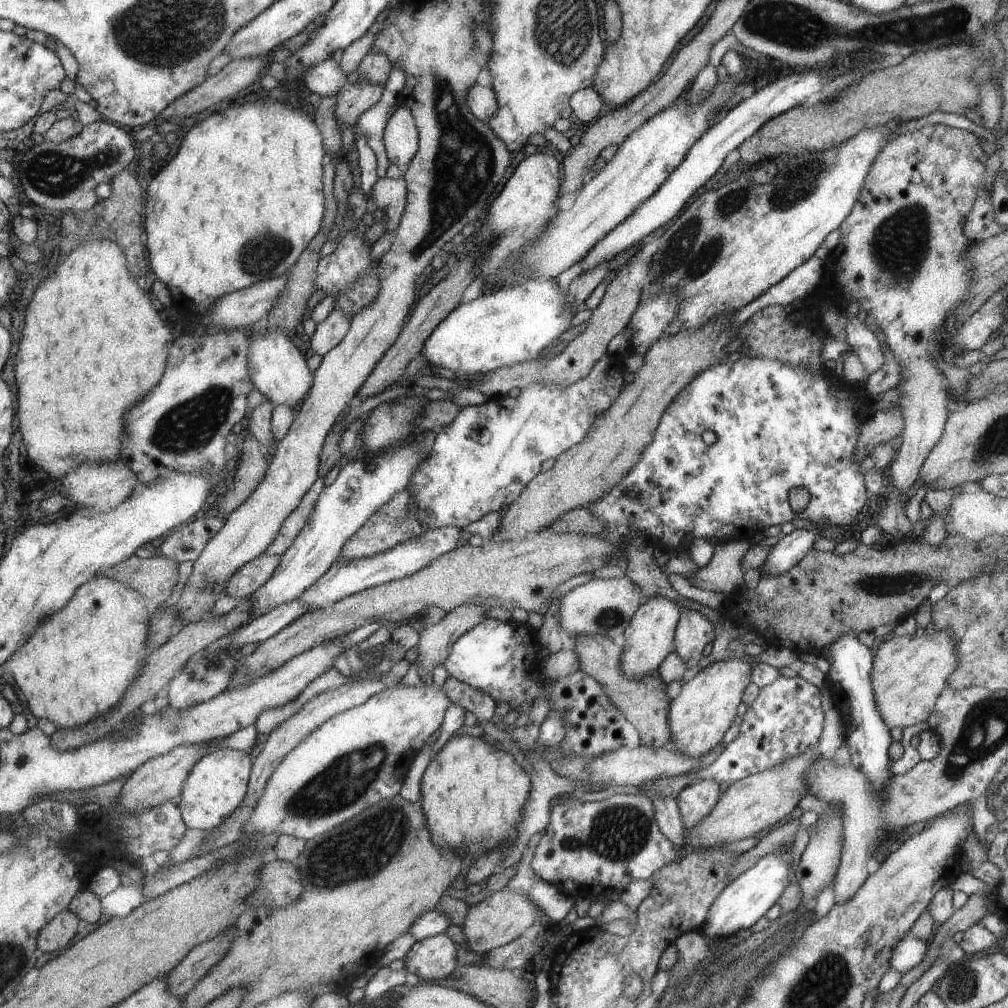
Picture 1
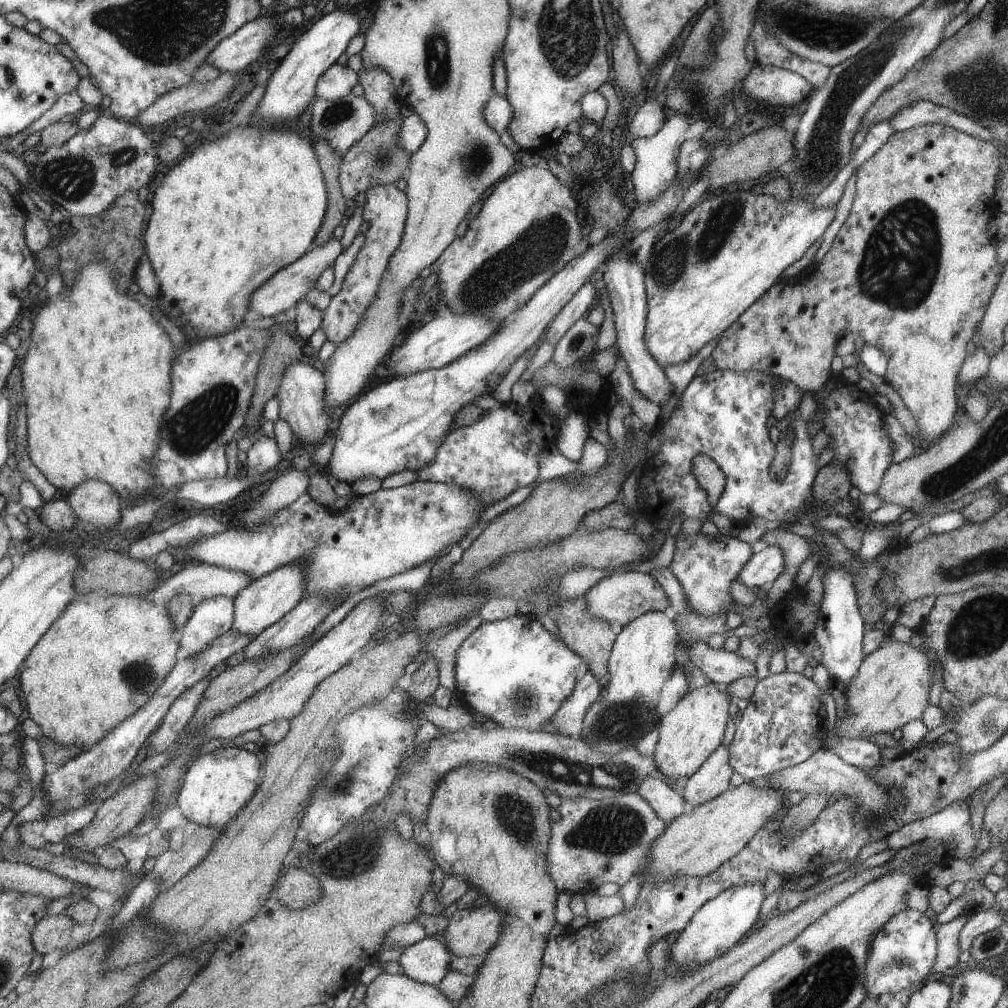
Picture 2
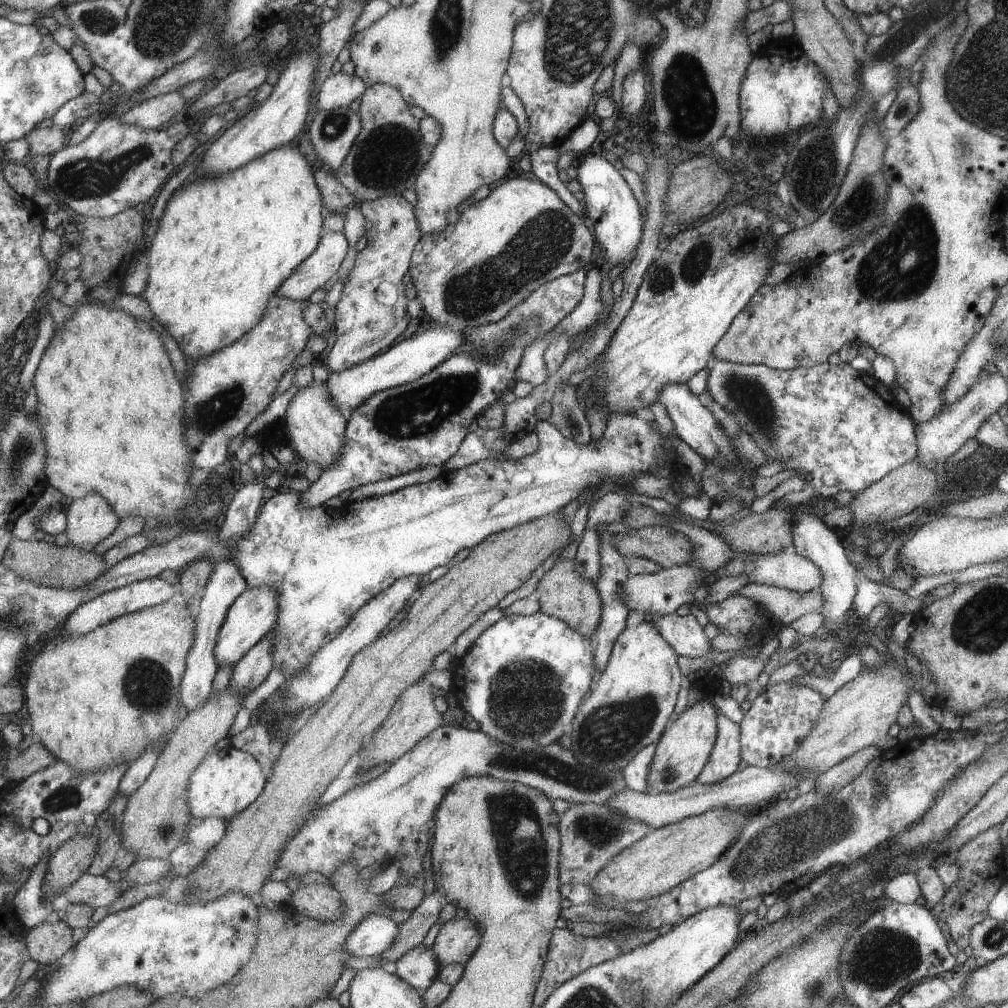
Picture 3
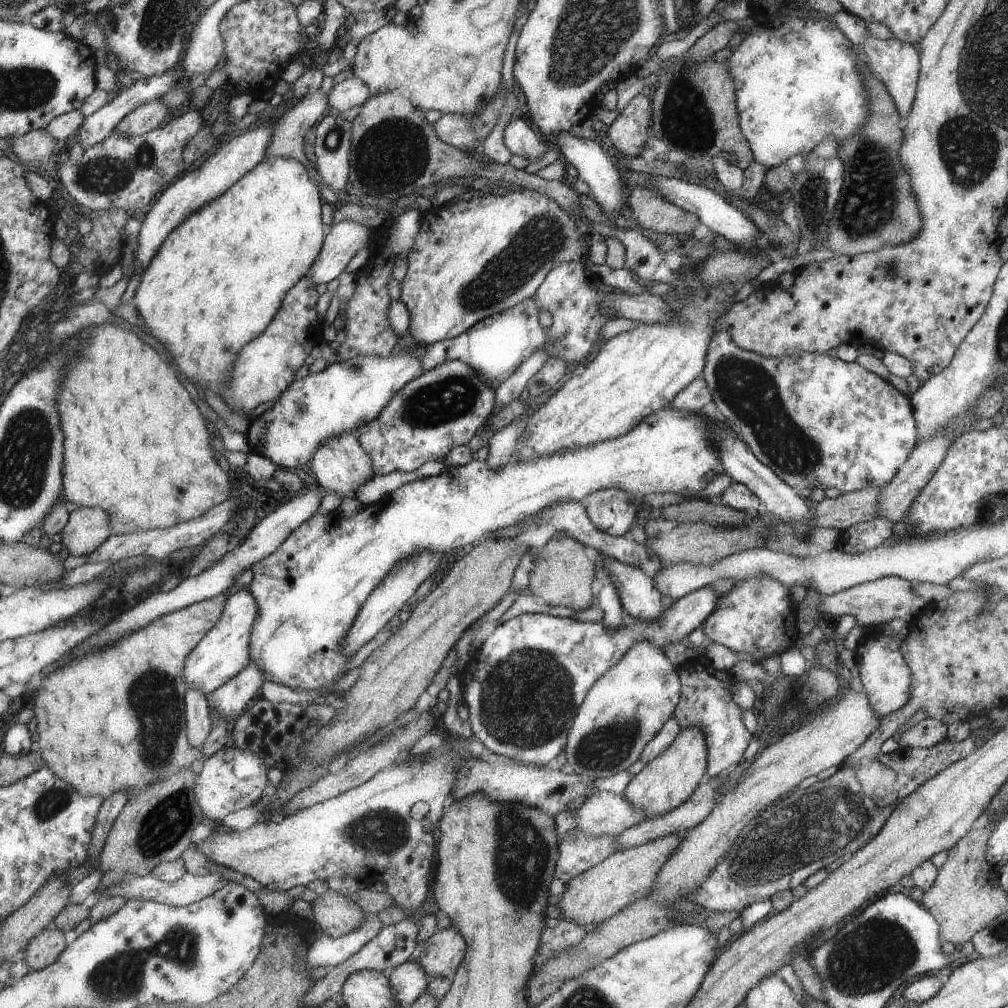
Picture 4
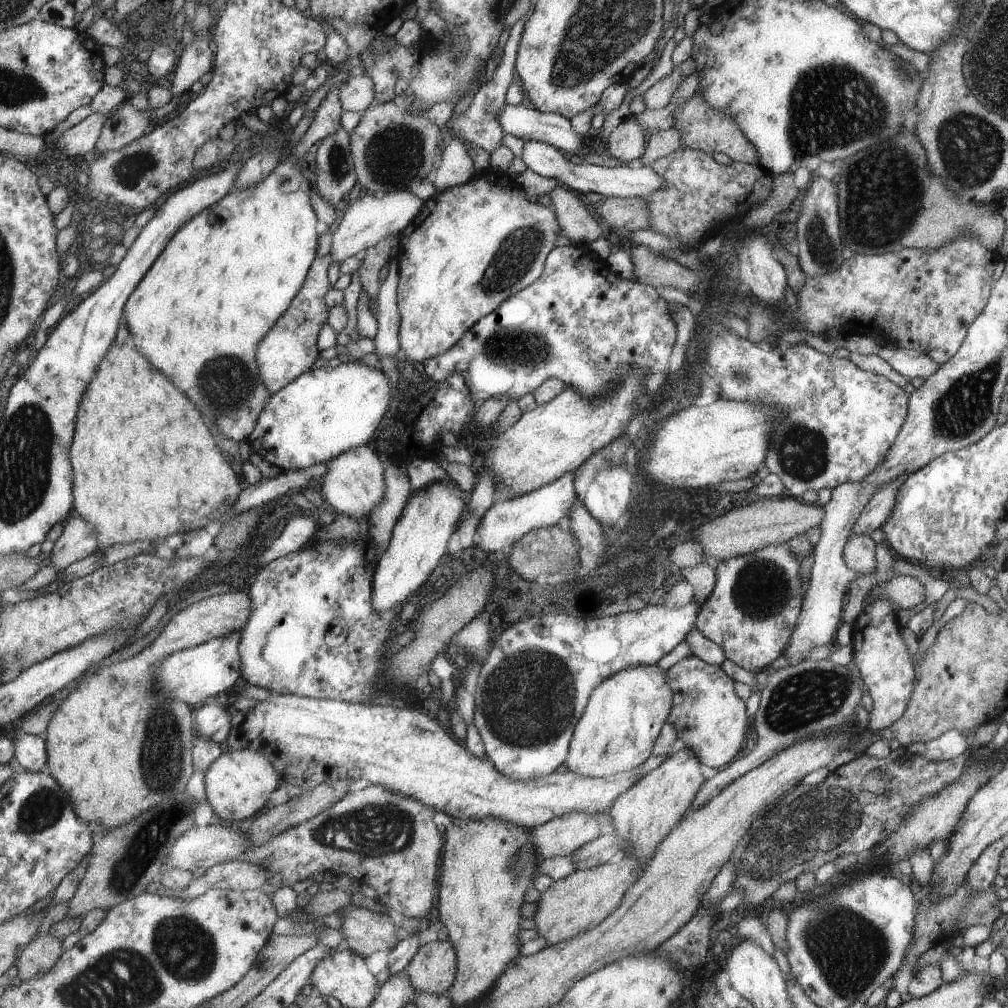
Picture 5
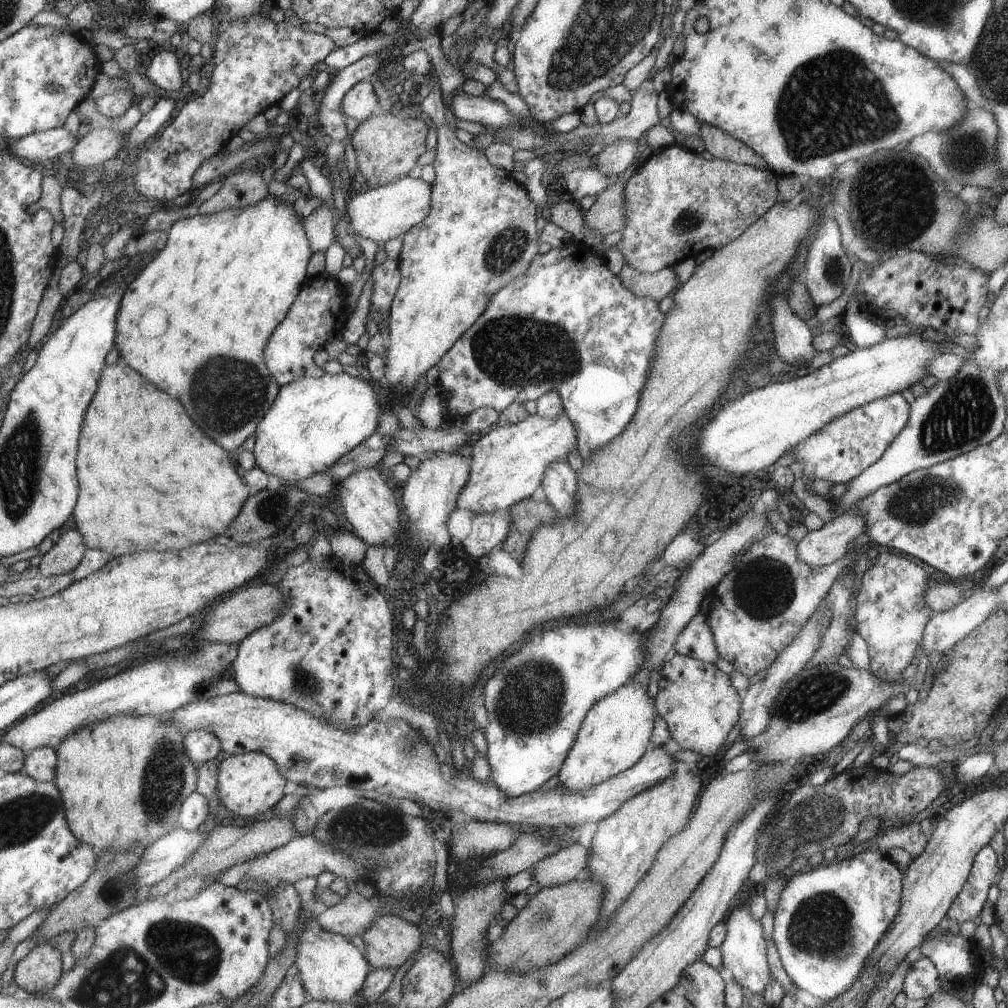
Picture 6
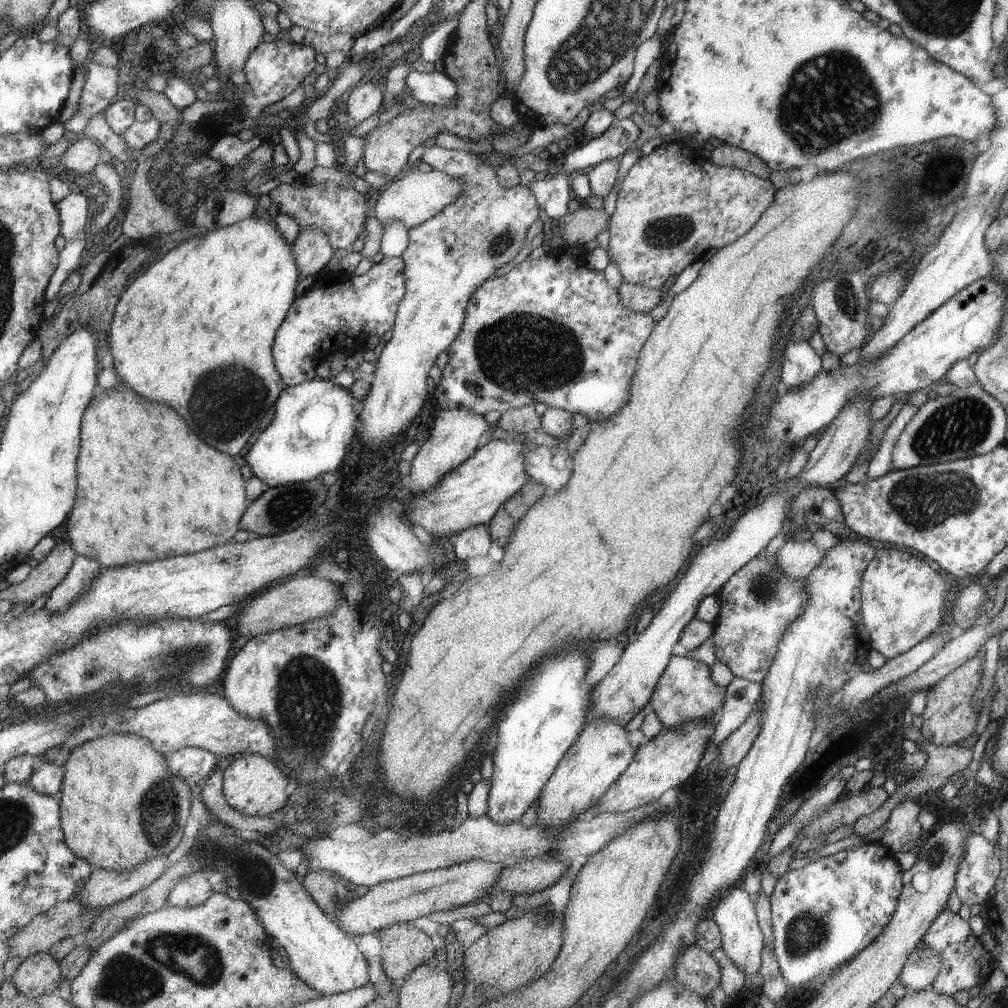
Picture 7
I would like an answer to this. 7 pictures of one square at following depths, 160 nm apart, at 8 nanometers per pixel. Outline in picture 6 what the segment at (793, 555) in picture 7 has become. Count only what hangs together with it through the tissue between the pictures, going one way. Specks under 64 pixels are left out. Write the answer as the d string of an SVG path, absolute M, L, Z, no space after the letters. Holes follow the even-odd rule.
M851 513L836 514L832 521L817 530L809 530L805 536L796 542L796 553L801 562L812 567L831 564L840 559L847 551L847 543L853 541L862 532L867 530L867 520Z

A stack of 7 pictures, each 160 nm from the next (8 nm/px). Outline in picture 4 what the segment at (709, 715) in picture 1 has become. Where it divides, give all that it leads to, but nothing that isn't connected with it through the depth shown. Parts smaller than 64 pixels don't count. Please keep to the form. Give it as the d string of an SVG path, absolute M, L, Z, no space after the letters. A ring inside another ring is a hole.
M688 721L657 758L648 762L630 778L623 789L623 796L633 808L651 818L676 809L692 796L705 772L705 734L700 729L704 721Z

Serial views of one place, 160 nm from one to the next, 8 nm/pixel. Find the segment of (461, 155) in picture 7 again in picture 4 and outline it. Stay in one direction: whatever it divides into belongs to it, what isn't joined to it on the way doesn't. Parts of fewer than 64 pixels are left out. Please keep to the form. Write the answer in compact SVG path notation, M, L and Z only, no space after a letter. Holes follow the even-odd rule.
M532 190L499 191L472 197L467 202L431 207L408 254L408 269L401 281L400 300L410 310L410 332L424 347L456 337L485 317L532 297L545 275L565 261L587 262L588 245L579 244L577 222L553 199Z

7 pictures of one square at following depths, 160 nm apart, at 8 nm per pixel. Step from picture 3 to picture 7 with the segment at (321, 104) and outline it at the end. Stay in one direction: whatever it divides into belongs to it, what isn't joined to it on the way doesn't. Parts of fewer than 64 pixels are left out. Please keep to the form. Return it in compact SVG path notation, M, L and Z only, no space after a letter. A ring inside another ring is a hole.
M370 81L353 88L345 102L349 118L358 123L373 116L381 108L381 104L383 91Z

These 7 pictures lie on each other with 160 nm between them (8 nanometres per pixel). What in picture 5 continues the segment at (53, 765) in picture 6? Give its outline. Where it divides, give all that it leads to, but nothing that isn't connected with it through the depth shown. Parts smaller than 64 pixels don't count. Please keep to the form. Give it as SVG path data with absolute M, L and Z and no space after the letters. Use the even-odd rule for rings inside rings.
M21 733L17 738L14 762L18 769L37 772L48 764L48 748L46 737Z

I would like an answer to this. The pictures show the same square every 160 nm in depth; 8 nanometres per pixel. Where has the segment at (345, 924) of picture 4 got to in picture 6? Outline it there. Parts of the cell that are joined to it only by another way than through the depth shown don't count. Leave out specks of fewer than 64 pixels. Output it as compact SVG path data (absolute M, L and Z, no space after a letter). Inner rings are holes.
M397 915L379 917L374 925L367 929L361 937L367 947L366 956L376 969L387 967L393 969L394 967L403 966L407 960L419 956L415 955L415 952L422 950L421 944L423 944L423 932L419 927Z

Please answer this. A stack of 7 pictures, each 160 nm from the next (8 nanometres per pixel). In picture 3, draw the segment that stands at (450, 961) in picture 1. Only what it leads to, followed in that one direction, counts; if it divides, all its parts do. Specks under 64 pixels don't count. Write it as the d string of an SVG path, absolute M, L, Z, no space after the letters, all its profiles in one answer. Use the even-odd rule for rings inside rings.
M419 945L396 962L395 974L411 986L426 991L438 979L441 966L432 947Z

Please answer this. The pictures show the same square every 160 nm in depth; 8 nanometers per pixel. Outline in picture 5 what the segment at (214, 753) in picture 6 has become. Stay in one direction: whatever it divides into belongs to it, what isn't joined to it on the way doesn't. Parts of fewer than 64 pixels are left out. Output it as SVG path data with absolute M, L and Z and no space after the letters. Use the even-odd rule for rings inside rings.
M238 686L205 701L196 708L195 738L209 739L225 747L232 729L232 714L228 708L232 700L238 696L236 687Z

